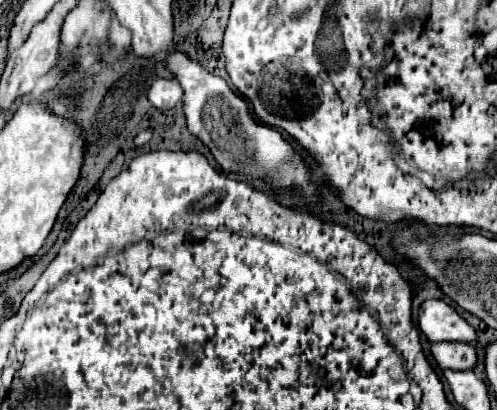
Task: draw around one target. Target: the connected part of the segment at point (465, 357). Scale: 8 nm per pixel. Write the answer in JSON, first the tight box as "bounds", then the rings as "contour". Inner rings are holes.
{"bounds":[429,341,477,371],"contour":[[[429,341],[431,355],[441,369],[465,371],[477,363],[473,345],[459,341]]]}

